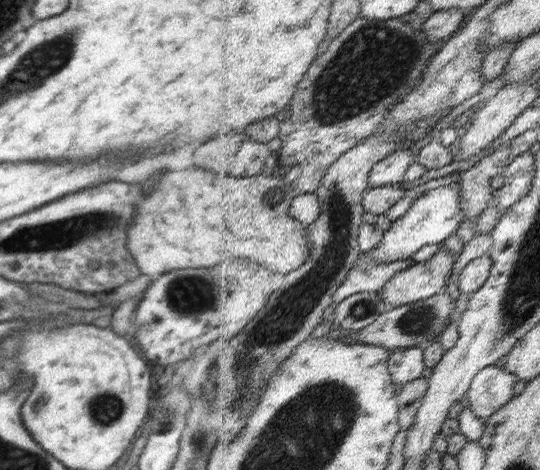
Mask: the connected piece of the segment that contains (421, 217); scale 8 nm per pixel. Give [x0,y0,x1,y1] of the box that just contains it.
[363,177,464,261]

